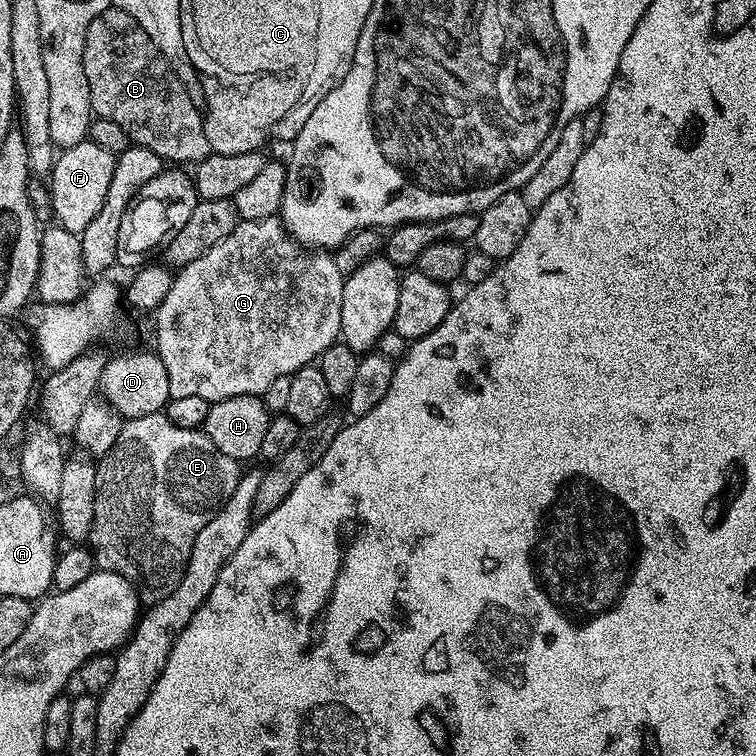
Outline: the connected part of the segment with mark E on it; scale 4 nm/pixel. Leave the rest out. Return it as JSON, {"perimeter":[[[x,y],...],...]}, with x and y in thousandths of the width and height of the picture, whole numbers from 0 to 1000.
{"perimeter":[[[205,545],[168,557],[151,590],[131,604],[127,622],[119,708],[126,750],[167,763],[180,757],[187,795],[196,802],[206,799],[241,770],[257,712],[262,712],[262,701],[278,690],[296,661],[310,653],[310,643],[315,643],[320,628],[319,610],[294,601],[265,566],[230,563],[221,548]]]}

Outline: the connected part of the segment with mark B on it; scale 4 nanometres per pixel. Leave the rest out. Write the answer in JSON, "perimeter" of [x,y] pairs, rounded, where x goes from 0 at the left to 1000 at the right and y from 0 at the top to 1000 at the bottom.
{"perimeter":[[[146,8],[130,19],[124,29],[119,29],[119,40],[114,40],[114,61],[108,66],[108,87],[119,114],[123,149],[159,167],[179,194],[204,198],[204,204],[209,204],[213,212],[229,212],[233,220],[258,220],[278,205],[272,179],[269,177],[271,149],[251,135],[229,86],[208,66],[193,40],[188,40],[188,34],[183,34],[183,29],[167,19],[167,13]]]}

